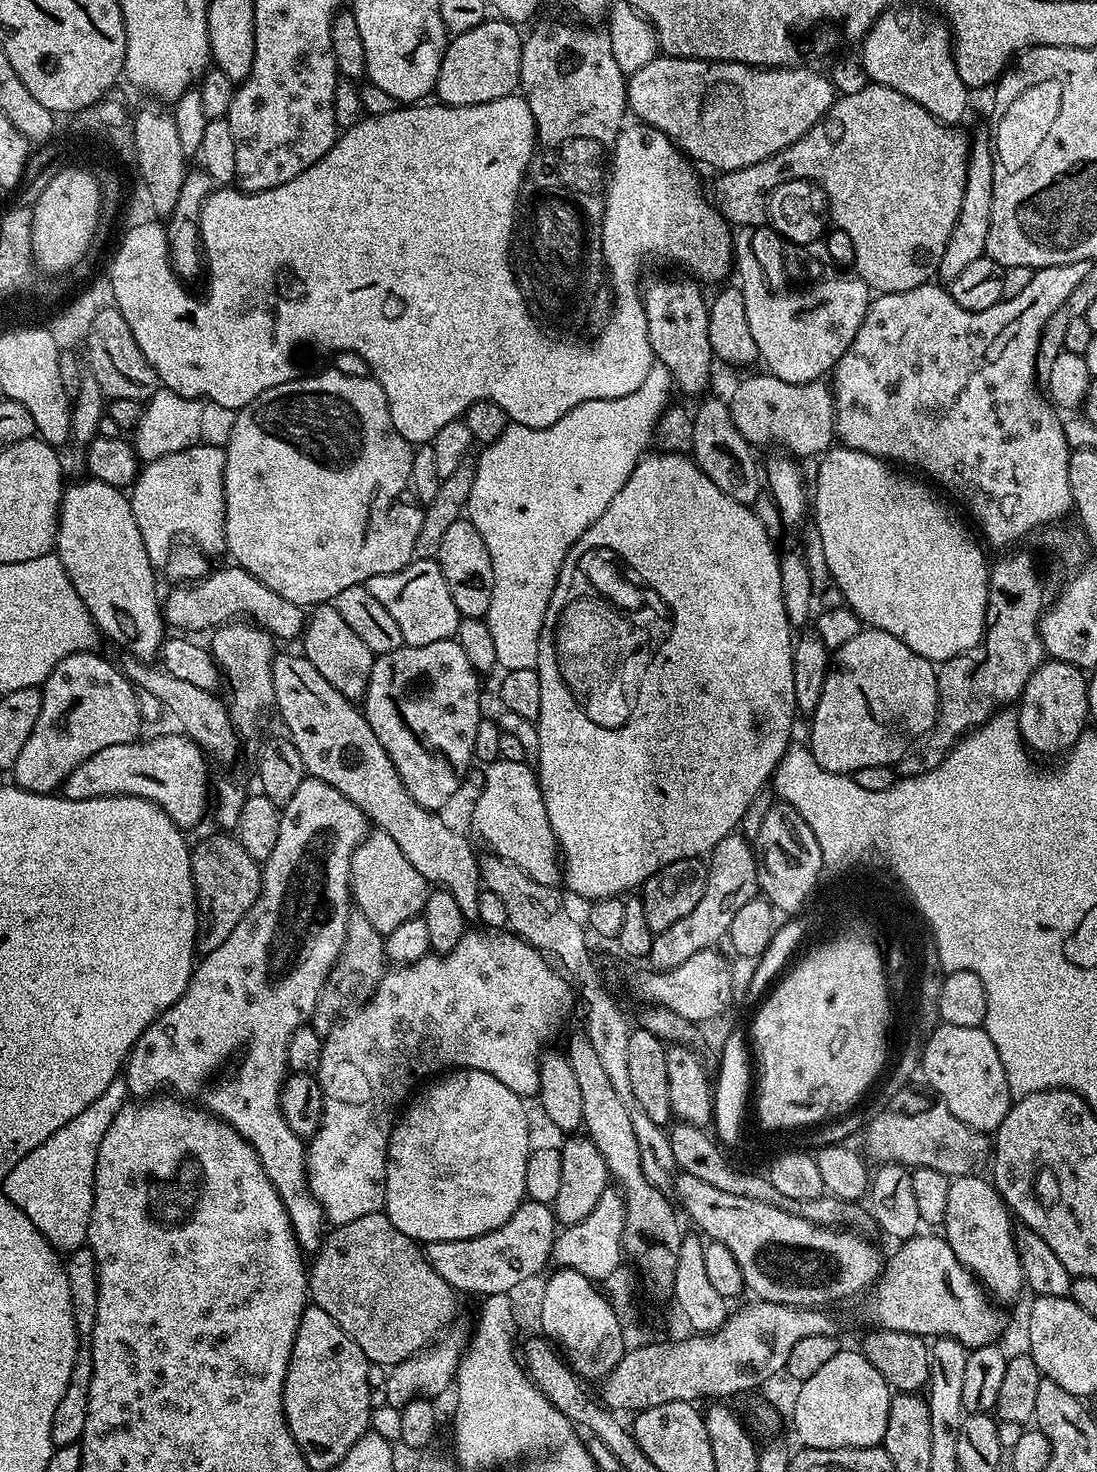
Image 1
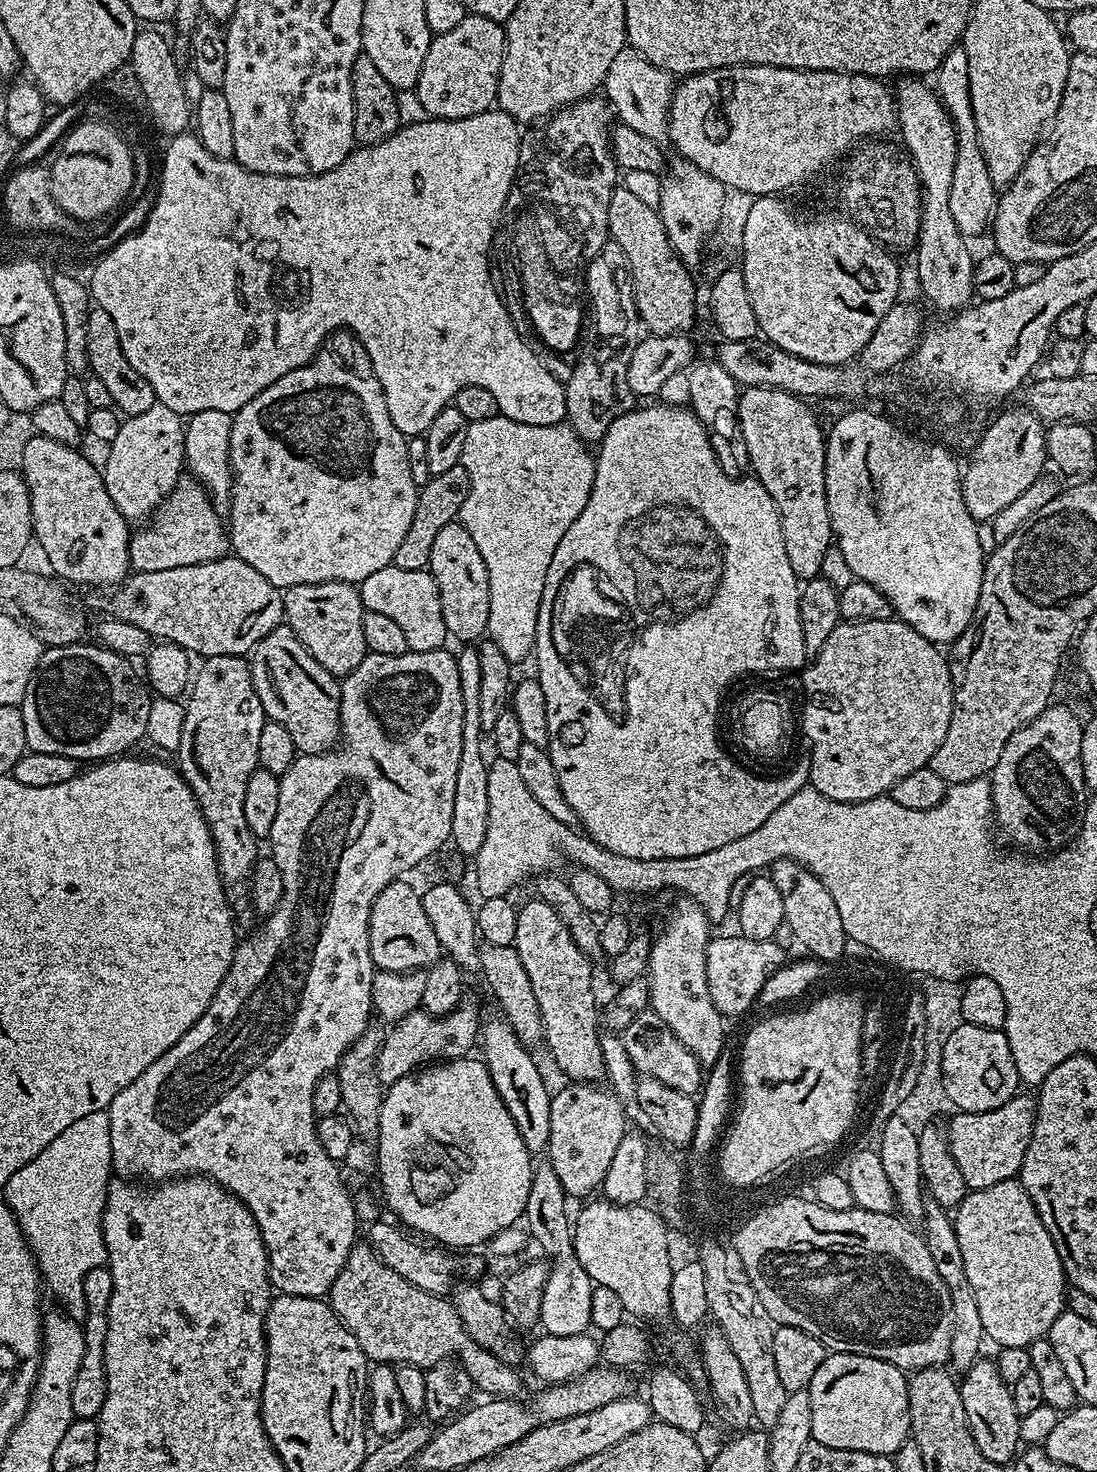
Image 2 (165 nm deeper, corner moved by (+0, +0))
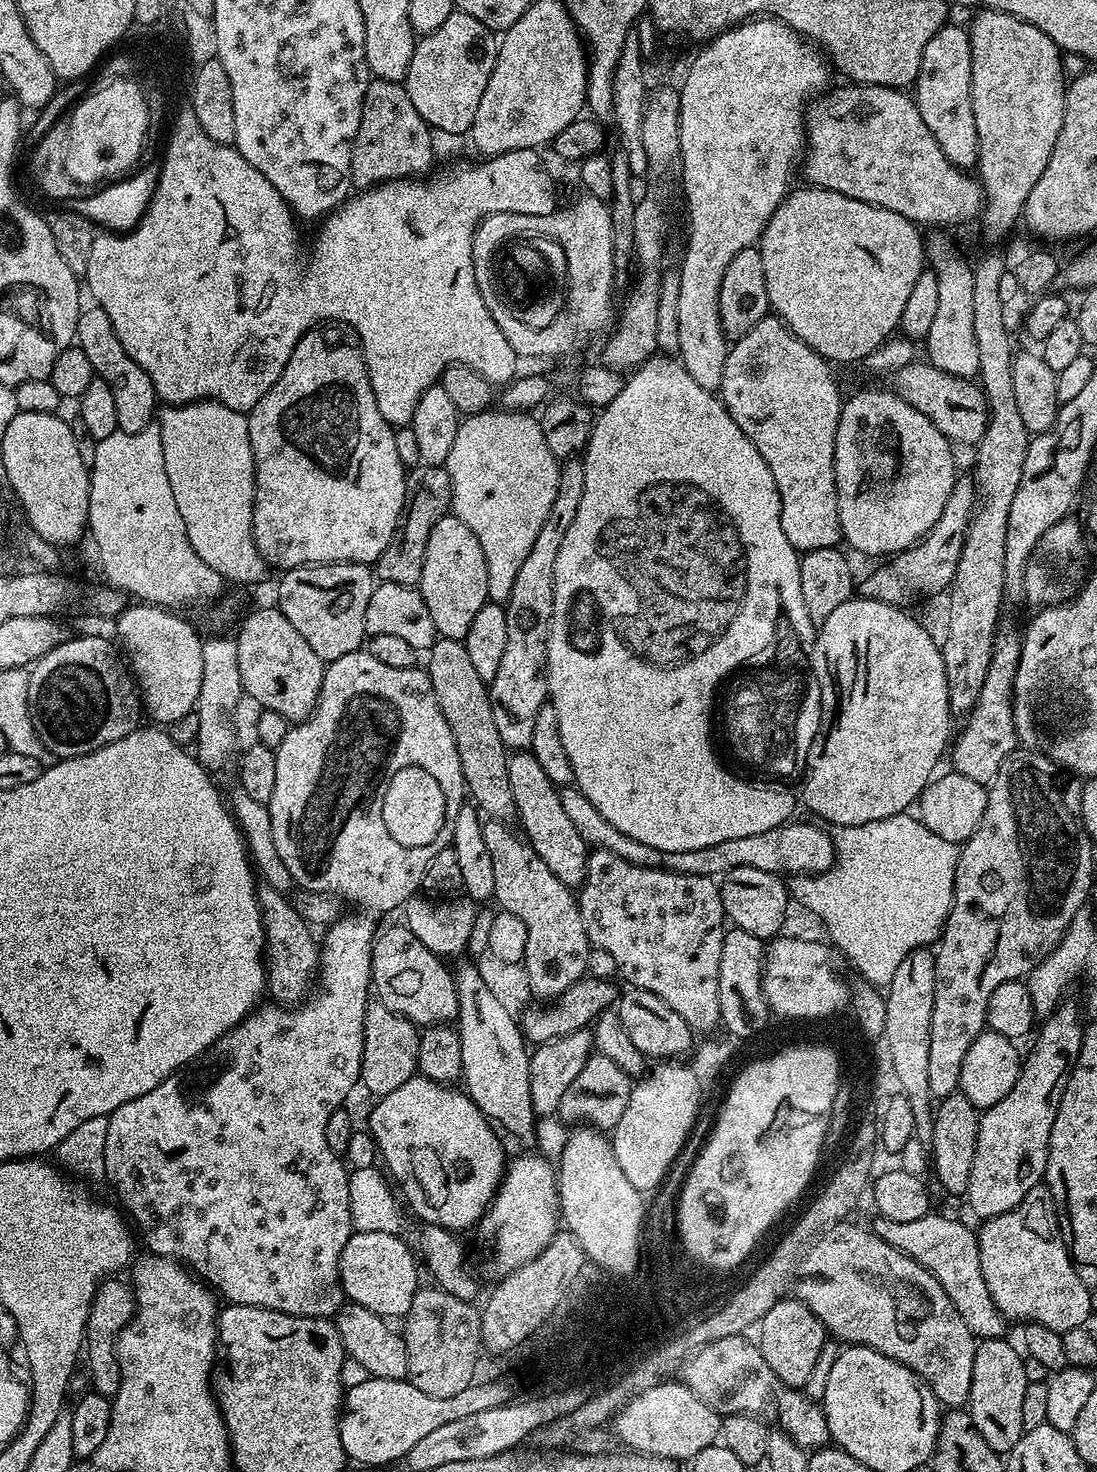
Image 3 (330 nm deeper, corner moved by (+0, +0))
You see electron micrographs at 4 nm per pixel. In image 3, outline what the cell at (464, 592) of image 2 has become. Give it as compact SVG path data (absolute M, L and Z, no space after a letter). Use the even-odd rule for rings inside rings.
M444 516L434 525L434 530L430 530L430 538L426 541L426 558L422 561L422 578L418 587L422 594L422 602L426 602L426 610L430 610L437 637L464 641L470 630L470 622L474 622L478 610L482 610L482 606L489 603L489 598L486 586L486 554L482 554L482 545L478 543L478 538L474 538L470 526L466 526L466 522L462 522L457 516Z

